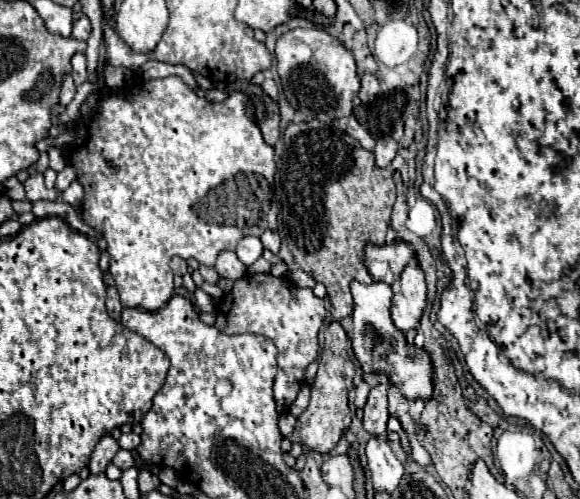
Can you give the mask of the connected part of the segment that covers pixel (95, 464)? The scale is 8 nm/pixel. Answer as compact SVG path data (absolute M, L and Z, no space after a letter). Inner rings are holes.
M111 434L103 436L103 440L99 440L99 444L95 446L95 450L93 450L93 454L91 454L91 460L89 460L89 470L91 470L91 474L101 474L101 472L105 472L107 464L113 460L113 456L115 456L117 452L119 452L117 440L115 440Z

